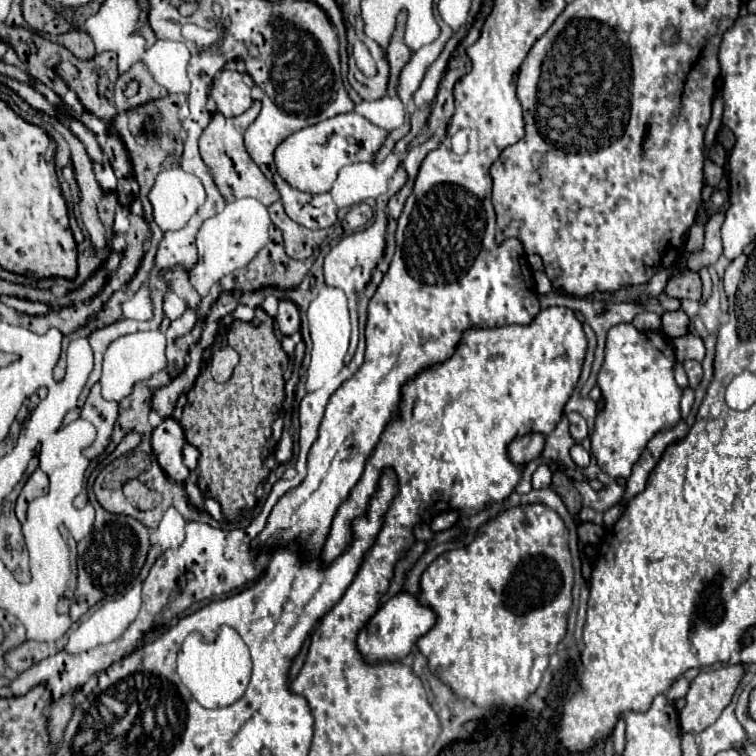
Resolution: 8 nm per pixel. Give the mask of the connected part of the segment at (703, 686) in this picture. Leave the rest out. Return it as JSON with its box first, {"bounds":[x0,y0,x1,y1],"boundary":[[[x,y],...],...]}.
{"bounds":[678,665,746,733],"boundary":[[[726,665],[726,667],[720,667],[716,671],[708,671],[708,673],[700,673],[692,685],[690,685],[690,691],[686,695],[686,707],[680,711],[678,715],[678,721],[680,721],[680,727],[682,727],[682,733],[700,733],[704,731],[706,727],[710,727],[718,715],[722,713],[722,709],[730,703],[740,679],[744,677],[746,669],[744,665]]]}

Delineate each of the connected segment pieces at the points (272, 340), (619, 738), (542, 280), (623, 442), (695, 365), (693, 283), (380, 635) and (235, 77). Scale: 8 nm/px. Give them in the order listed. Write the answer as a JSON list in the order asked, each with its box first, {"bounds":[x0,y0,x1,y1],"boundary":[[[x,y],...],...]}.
[{"bounds":[180,307,288,517],"boundary":[[[260,307],[256,309],[254,321],[234,323],[234,329],[226,333],[226,343],[240,355],[234,375],[228,383],[216,383],[208,369],[204,369],[188,391],[180,425],[186,441],[200,451],[198,471],[208,487],[206,495],[222,505],[224,517],[232,517],[256,505],[256,487],[270,475],[264,461],[276,447],[272,423],[276,421],[274,411],[282,409],[285,398],[282,371],[288,355],[274,335],[272,317]]]},{"bounds":[613,716,625,755],"boundary":[[[621,716],[616,724],[613,733],[614,753],[616,753],[616,755],[622,754],[625,749],[625,728],[625,721],[624,718]]]},{"bounds":[534,271,554,295],"boundary":[[[543,271],[535,272],[534,281],[536,285],[536,291],[539,295],[550,295],[554,292],[554,289],[552,289],[552,283],[548,279],[545,272]]]},{"bounds":[592,323,682,477],"boundary":[[[632,323],[614,325],[606,337],[604,363],[598,373],[604,407],[596,415],[592,453],[600,469],[612,477],[630,477],[632,465],[642,455],[646,443],[664,429],[680,421],[682,389],[674,381],[676,353],[664,331],[638,331]]]},{"bounds":[682,359,702,387],"boundary":[[[686,359],[686,361],[682,361],[682,365],[684,365],[684,369],[686,369],[686,373],[688,373],[688,379],[690,379],[690,387],[698,387],[698,383],[700,383],[700,379],[702,379],[702,365],[698,363],[698,361],[692,361],[692,359]]]},{"bounds":[664,271,702,301],"boundary":[[[686,271],[686,273],[678,275],[676,279],[670,279],[664,291],[670,297],[676,297],[676,299],[694,299],[694,301],[700,301],[700,297],[702,297],[700,275],[694,273],[694,271]]]},{"bounds":[358,591,436,663],"boundary":[[[402,591],[394,597],[390,597],[380,611],[368,621],[368,625],[360,631],[358,635],[358,649],[364,655],[366,661],[374,663],[374,661],[398,661],[404,659],[414,643],[430,631],[430,627],[434,625],[436,615],[428,605],[422,605],[420,599],[408,591]]]},{"bounds":[210,71,252,117],"boundary":[[[220,71],[212,83],[210,95],[224,117],[242,115],[252,105],[250,87],[242,81],[242,75],[236,71]]]}]

